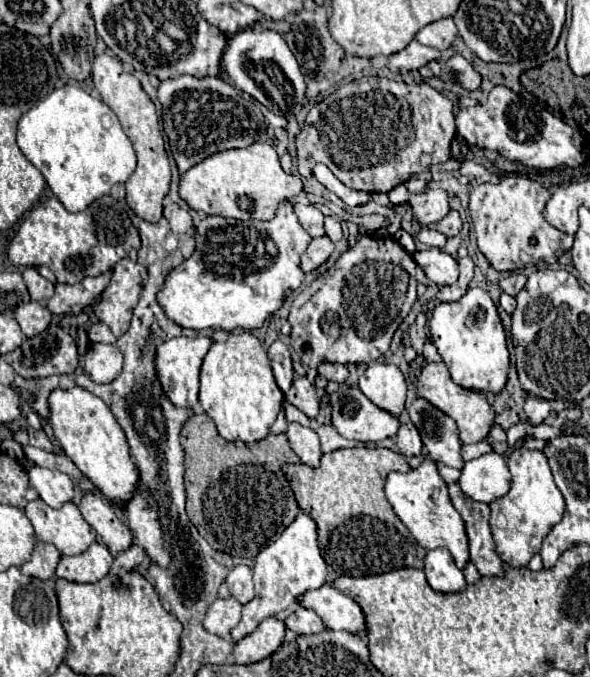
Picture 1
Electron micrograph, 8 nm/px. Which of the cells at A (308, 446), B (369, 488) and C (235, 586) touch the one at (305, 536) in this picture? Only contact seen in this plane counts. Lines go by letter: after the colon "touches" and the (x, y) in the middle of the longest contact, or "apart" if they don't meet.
A: apart
B: touches (316, 538)
C: touches (253, 587)

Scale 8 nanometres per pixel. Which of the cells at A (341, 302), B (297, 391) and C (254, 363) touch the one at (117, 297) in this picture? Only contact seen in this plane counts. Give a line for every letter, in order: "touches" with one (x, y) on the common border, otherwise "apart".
A: apart
B: apart
C: apart

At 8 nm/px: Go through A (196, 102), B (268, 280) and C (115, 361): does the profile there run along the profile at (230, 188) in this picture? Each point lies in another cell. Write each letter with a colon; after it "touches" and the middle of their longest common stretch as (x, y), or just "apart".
A: touches (219, 151)
B: touches (248, 217)
C: apart

